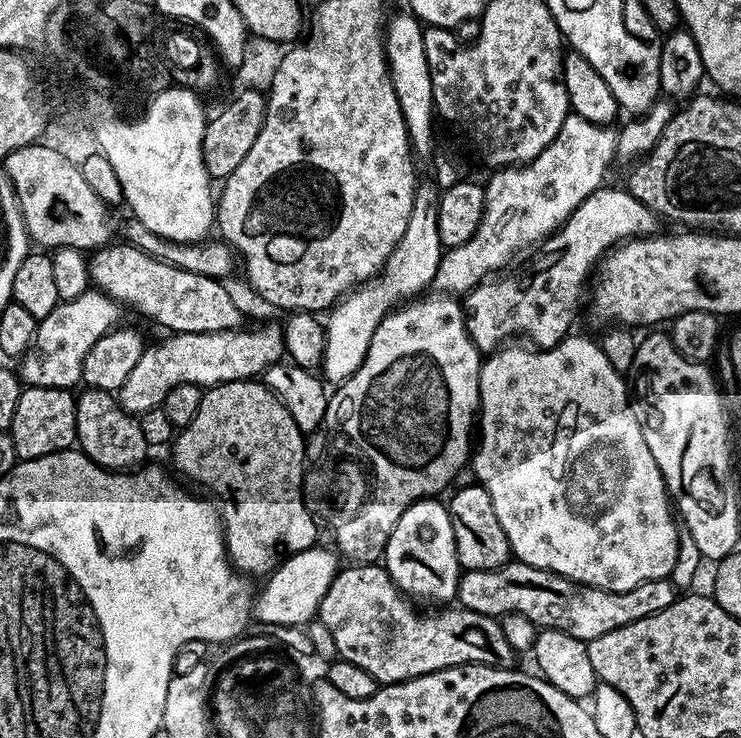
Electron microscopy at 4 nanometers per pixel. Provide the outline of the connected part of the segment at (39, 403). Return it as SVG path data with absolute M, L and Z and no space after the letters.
M25 387L14 410L10 435L17 461L69 451L76 444L76 396L67 388Z

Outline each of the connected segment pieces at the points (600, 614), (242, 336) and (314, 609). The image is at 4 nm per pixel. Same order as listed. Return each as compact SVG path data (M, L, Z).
M509 562L494 570L465 571L456 591L459 607L466 610L497 618L509 616L511 612L522 614L530 618L537 629L562 630L562 634L570 634L585 642L602 638L602 634L610 634L610 630L618 630L618 626L630 626L630 622L638 622L638 618L658 614L658 610L666 610L666 606L677 598L678 589L668 578L644 580L634 586L634 590L611 592L519 562Z
M279 323L264 324L261 328L248 328L235 332L211 332L210 334L190 334L177 332L165 335L161 344L145 347L142 358L138 358L134 370L126 377L126 382L118 390L120 405L127 412L141 414L152 408L159 408L164 404L166 394L174 390L179 384L199 384L201 389L207 390L218 384L234 382L235 380L251 380L259 377L271 364L281 363L285 355L284 330Z
M313 546L294 552L267 577L264 589L259 589L254 600L254 616L266 624L281 624L286 627L307 625L320 611L320 603L329 589L330 582L340 569L339 555L333 549Z

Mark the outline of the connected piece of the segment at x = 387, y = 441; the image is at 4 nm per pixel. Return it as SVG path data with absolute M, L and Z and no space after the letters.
M448 294L431 295L425 300L413 299L409 308L400 306L389 312L378 330L374 330L374 338L370 338L370 350L366 350L362 366L358 366L356 373L330 396L334 416L336 412L345 434L360 447L359 455L372 463L371 475L374 477L374 495L371 499L358 515L350 518L350 522L334 529L335 547L339 555L353 565L379 561L404 511L415 500L440 494L436 492L442 491L447 484L451 485L459 468L470 460L468 431L471 428L473 431L474 417L480 407L482 353L470 338L461 301Z

